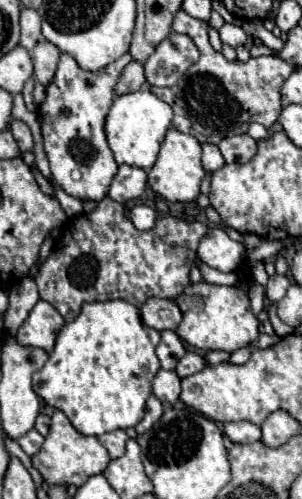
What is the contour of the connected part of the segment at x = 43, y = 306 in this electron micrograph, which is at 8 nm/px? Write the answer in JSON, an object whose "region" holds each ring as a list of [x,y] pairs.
{"region":[[[38,301],[30,311],[28,319],[18,329],[16,339],[20,345],[32,345],[52,351],[56,335],[62,325],[64,325],[62,315],[48,301]]]}

